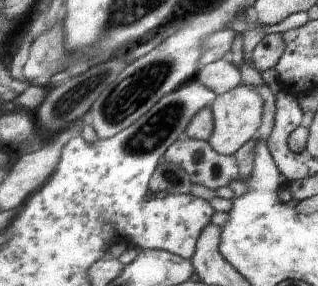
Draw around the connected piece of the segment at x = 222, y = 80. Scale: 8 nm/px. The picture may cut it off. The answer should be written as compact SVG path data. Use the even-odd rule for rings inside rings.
M228 57L199 68L195 78L217 95L225 94L225 92L229 92L231 88L241 83L240 71L228 61Z

